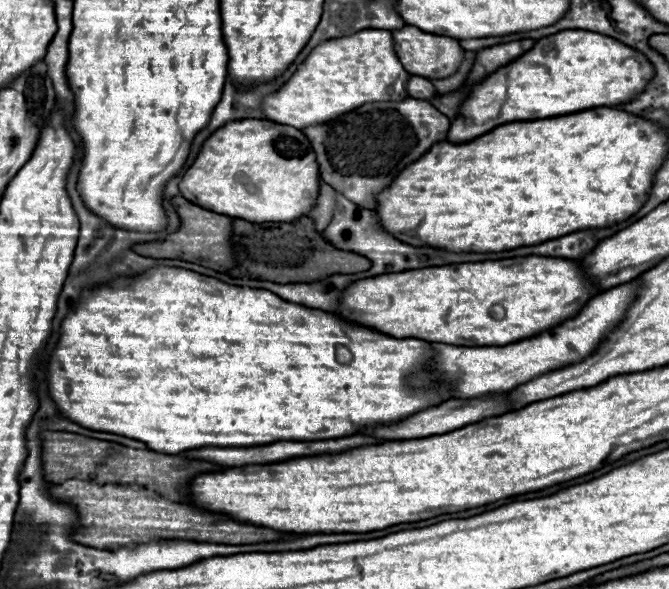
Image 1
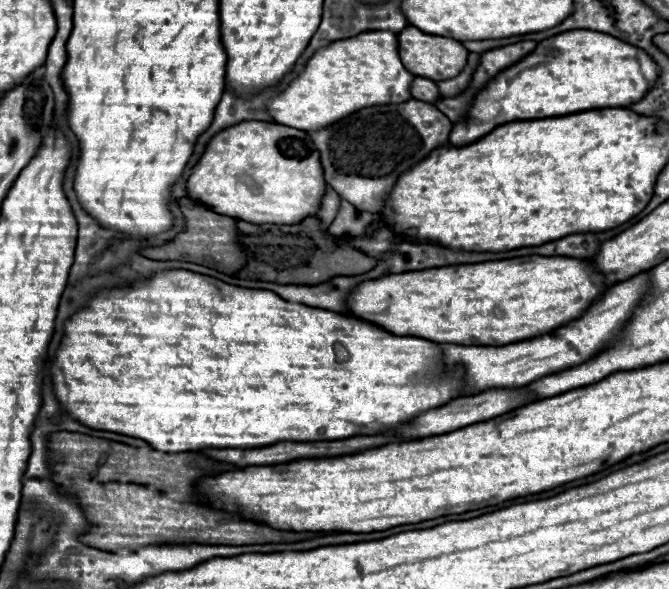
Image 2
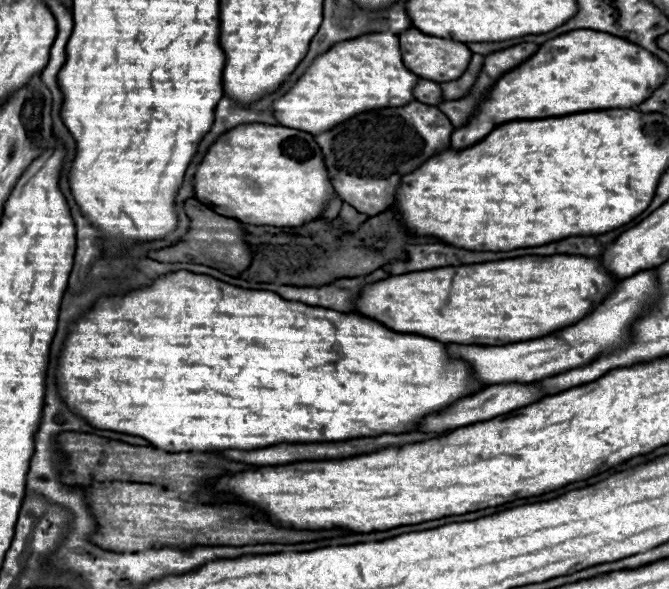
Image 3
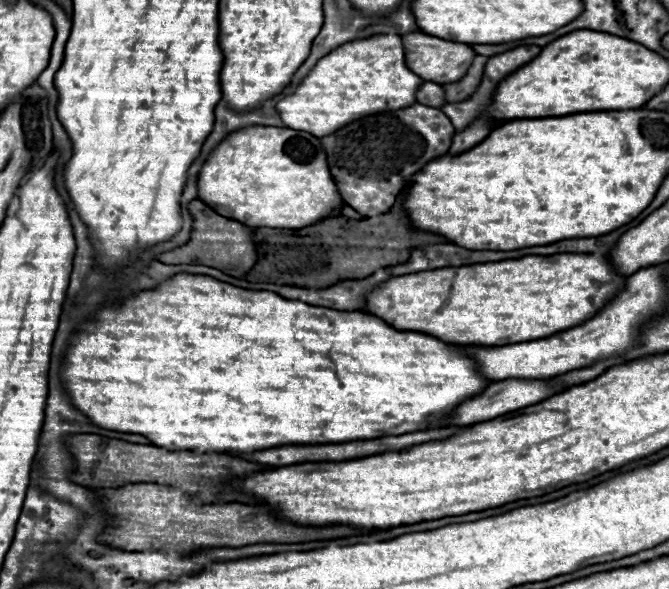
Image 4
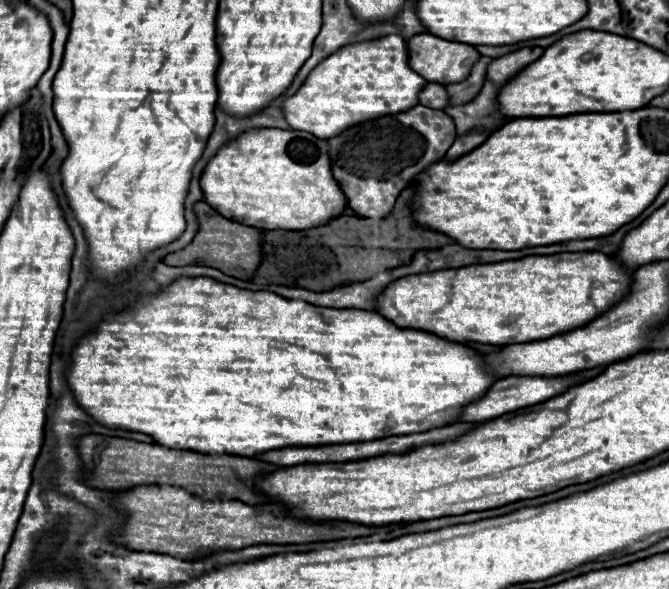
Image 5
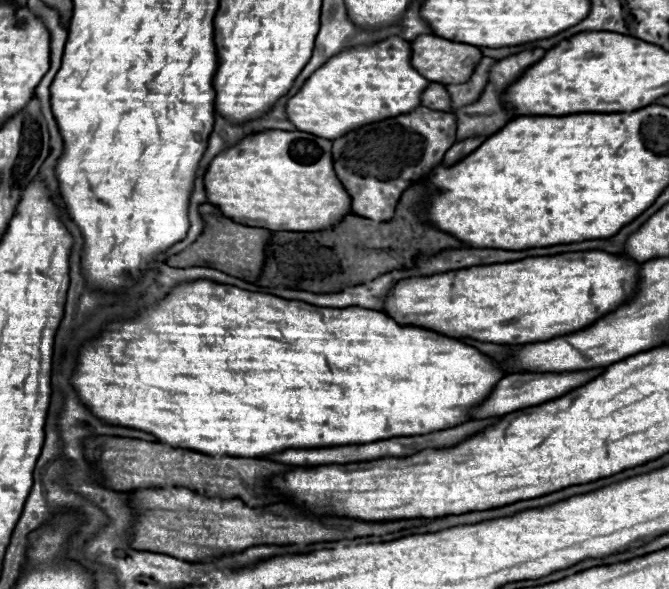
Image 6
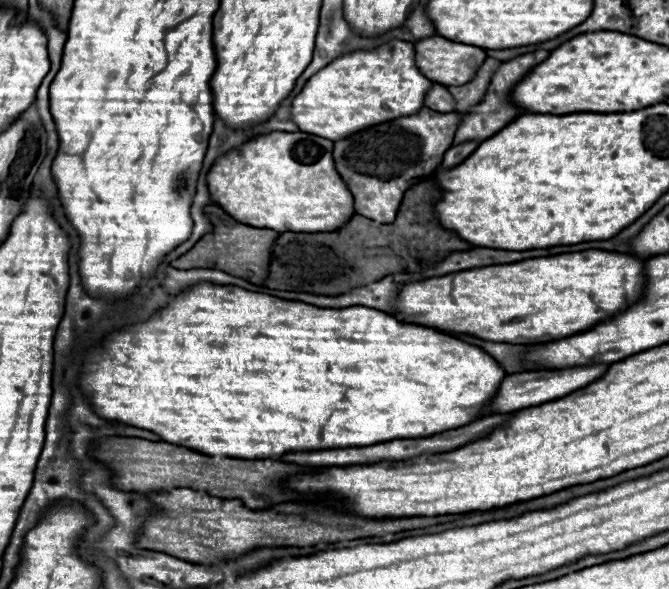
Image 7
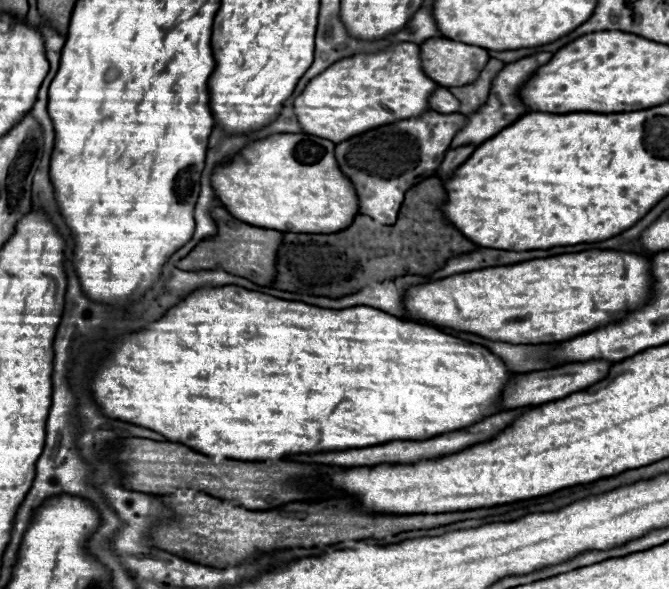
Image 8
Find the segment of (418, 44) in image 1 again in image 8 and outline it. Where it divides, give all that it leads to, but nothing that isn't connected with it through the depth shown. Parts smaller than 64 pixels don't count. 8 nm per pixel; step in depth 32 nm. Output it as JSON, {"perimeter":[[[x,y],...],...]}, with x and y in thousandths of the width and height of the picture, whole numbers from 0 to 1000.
{"perimeter":[[[646,65],[628,78],[628,98],[634,122],[658,146],[697,146],[714,132],[732,92],[714,78]]]}

